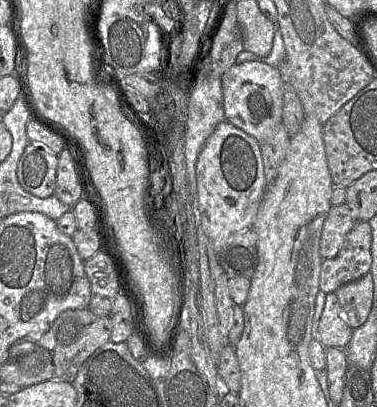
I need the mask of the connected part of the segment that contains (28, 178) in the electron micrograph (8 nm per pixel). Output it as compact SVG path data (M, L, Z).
M29 142L17 165L17 179L30 194L47 198L55 193L58 155L39 142Z

